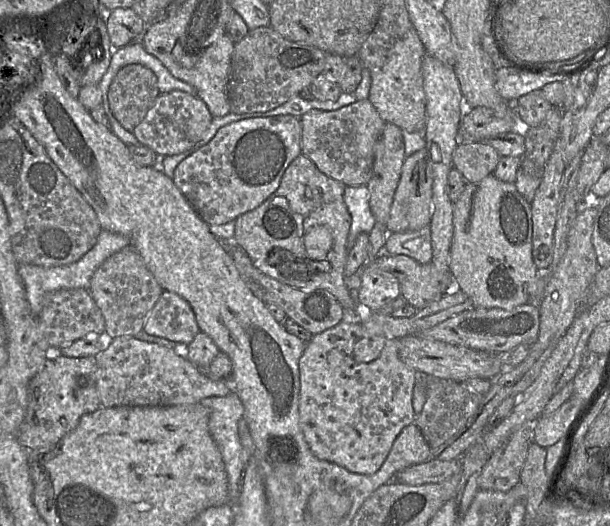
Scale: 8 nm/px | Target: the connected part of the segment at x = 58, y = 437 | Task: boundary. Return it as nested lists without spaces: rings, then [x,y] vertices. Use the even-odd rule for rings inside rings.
[[[51,348],[48,359],[30,381],[28,404],[17,440],[28,451],[49,451],[74,430],[80,418],[101,408],[96,356],[66,357]]]

